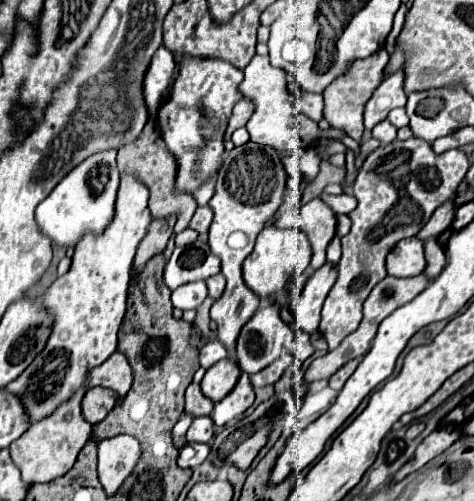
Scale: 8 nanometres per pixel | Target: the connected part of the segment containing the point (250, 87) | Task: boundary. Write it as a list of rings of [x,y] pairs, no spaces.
[[[269,51],[267,55],[256,53],[255,58],[245,66],[245,78],[239,84],[239,92],[255,104],[255,112],[247,122],[251,140],[257,144],[275,146],[283,154],[295,154],[297,150],[309,148],[313,142],[321,140],[325,136],[325,130],[301,114],[299,100],[287,90],[287,72],[283,68],[271,66]]]

